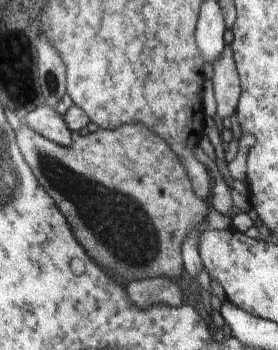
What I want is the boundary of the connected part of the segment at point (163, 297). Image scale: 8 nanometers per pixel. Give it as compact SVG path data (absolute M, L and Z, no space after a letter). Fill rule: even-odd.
M168 277L131 281L124 285L124 289L132 305L136 305L142 311L152 305L168 305L168 307L182 305L181 289L178 289L176 282Z

